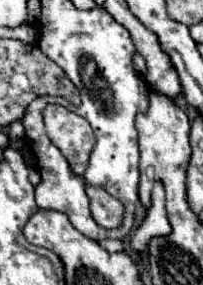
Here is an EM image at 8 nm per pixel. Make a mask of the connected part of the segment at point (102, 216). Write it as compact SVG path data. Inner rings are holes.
M89 187L87 195L91 199L93 217L95 217L95 221L99 225L103 225L107 229L113 229L113 227L117 227L121 223L121 219L123 219L123 205L117 199L107 195L99 187Z

